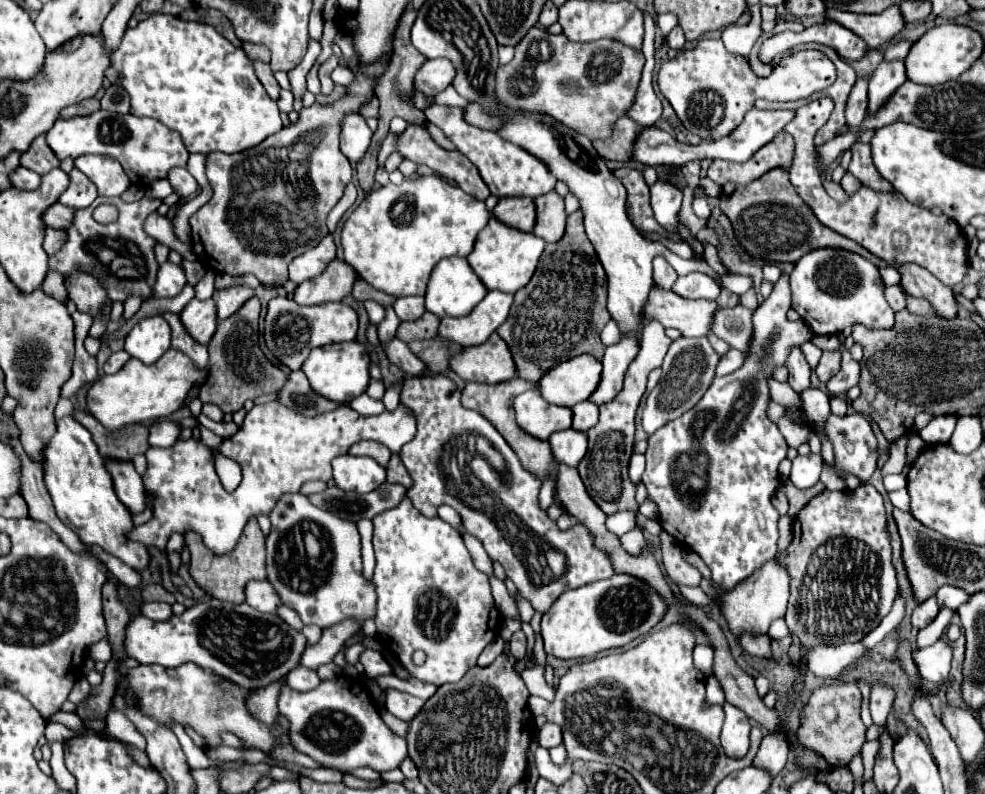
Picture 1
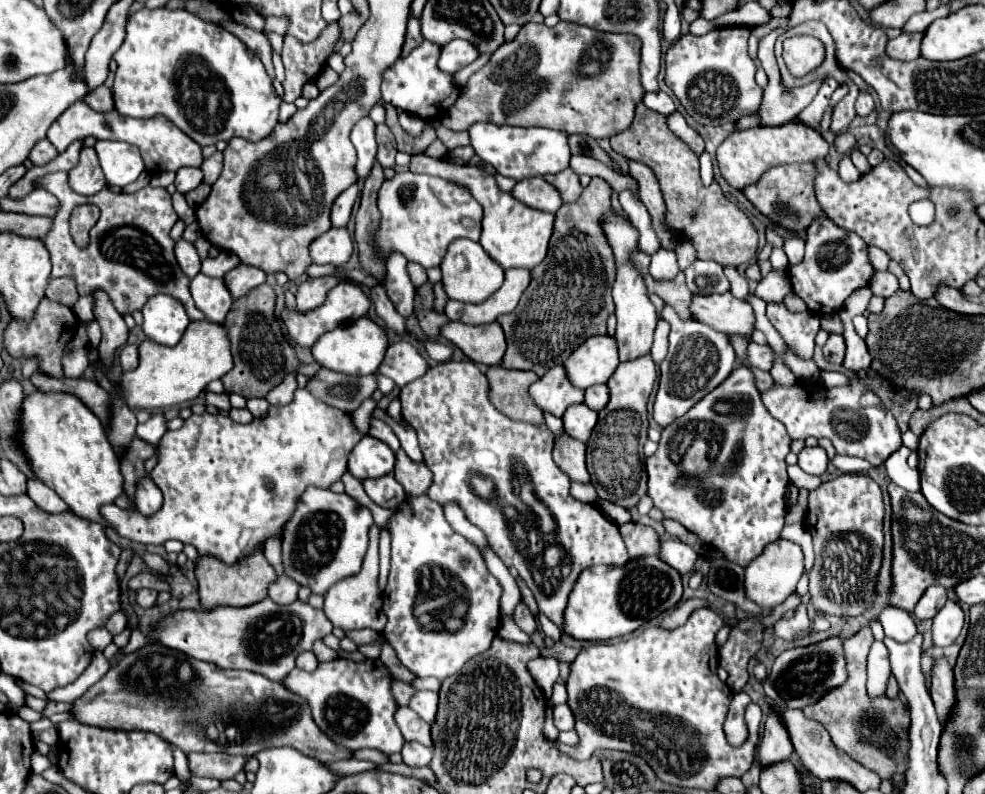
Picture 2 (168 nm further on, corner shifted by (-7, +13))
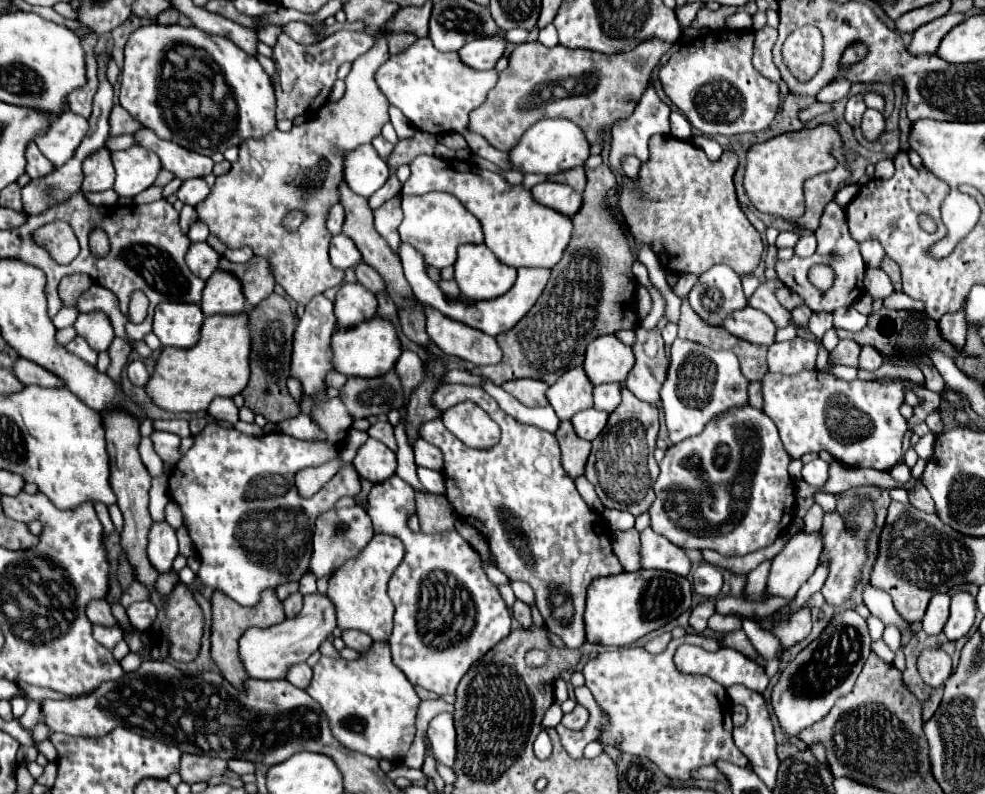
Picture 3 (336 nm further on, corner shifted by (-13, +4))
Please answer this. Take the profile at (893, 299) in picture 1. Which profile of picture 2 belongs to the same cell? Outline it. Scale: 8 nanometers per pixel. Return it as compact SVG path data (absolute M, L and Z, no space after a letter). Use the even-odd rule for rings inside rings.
M875 272L873 282L869 282L869 288L873 290L875 296L887 298L895 290L899 290L899 284L897 284L897 278L891 272Z

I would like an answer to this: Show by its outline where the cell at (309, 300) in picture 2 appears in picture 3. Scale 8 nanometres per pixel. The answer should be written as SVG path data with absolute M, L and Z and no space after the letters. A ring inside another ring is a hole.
M325 295L313 297L307 307L305 315L299 319L295 329L293 341L293 357L291 357L291 377L297 377L303 383L303 395L315 395L325 389L325 375L331 371L331 335L335 331L335 315L333 315L333 301Z

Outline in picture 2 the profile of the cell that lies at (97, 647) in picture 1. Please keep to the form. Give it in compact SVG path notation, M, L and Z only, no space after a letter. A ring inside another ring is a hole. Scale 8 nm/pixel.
M123 612L111 614L111 616L107 618L107 622L105 622L105 628L107 628L111 634L119 634L121 630L125 630L125 626L127 626L127 618L125 618Z

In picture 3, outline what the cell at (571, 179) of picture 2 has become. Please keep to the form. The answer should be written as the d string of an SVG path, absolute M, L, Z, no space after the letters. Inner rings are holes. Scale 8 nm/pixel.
M575 167L575 169L571 169L571 171L563 171L563 175L555 175L555 177L549 177L551 181L557 181L557 183L565 183L565 185L569 185L573 191L577 191L577 193L583 193L583 189L585 189L585 171L583 171L583 167Z

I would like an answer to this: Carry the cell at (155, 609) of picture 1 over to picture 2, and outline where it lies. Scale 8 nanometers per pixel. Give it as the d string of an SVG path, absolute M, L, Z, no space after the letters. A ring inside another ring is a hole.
M137 590L137 596L135 596L135 602L141 606L141 608L151 608L157 600L157 592L155 590Z

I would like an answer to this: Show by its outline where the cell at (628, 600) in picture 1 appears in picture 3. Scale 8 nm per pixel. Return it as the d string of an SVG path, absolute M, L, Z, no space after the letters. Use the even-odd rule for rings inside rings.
M639 569L635 573L619 573L597 577L587 589L585 633L589 643L625 647L643 635L667 625L691 607L691 583L675 573L657 569Z

